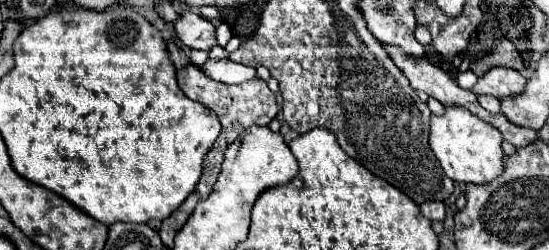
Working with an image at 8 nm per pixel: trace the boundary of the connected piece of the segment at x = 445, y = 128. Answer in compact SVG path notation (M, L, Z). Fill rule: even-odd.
M461 106L447 108L443 116L431 116L431 136L429 144L433 154L437 156L445 174L455 182L465 184L485 184L495 180L503 172L503 148L501 148L501 132L491 124L483 122L469 110Z

